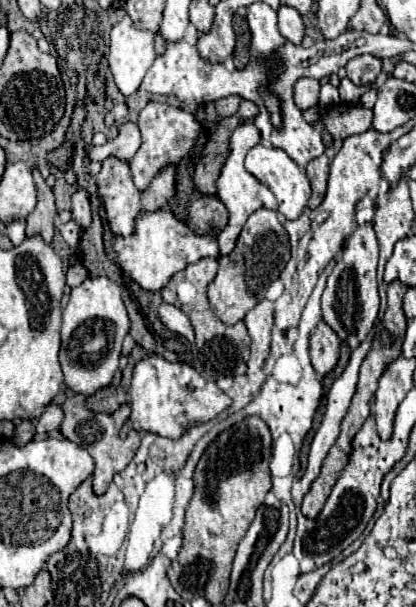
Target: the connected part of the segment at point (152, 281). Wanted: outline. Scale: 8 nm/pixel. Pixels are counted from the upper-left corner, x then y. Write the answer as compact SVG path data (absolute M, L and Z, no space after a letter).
M167 209L141 215L137 221L137 231L131 237L115 237L115 251L123 273L149 293L161 293L177 271L197 263L203 257L219 259L219 247L213 235L193 233Z

